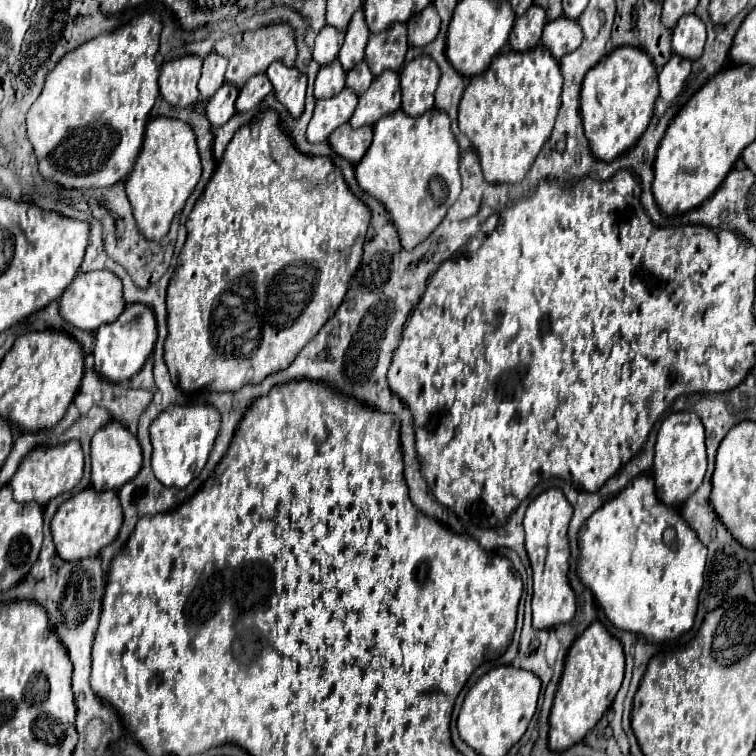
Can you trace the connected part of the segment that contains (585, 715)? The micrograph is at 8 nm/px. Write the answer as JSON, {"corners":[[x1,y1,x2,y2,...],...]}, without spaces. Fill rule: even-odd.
{"corners":[[592,622,582,636,572,644,564,674,554,696,554,704,550,710,550,730,548,730,548,746,554,752,562,752,578,742,598,724,604,712,612,706,612,700,624,678,624,652,622,644,600,624]]}

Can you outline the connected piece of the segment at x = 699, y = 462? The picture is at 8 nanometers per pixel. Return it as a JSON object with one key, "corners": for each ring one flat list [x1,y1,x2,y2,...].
{"corners":[[672,412,664,418,660,426,660,436,656,438,656,456,654,456,654,482,658,500,666,506,678,506,686,496,694,494,702,484,706,472,706,446,704,446,704,428,694,412]]}

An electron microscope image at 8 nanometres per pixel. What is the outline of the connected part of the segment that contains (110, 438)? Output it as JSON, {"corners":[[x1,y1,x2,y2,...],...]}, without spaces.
{"corners":[[108,422,92,436,92,488,98,492,104,490,120,490,126,482,130,482,142,468,142,450,134,434,128,432,120,422]]}

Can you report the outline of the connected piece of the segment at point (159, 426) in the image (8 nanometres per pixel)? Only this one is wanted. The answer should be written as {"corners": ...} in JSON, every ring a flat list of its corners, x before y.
{"corners":[[170,404,150,426,152,438,152,470,164,486,186,488,206,466,208,454,214,446,220,428,220,414,212,404,180,406]]}

